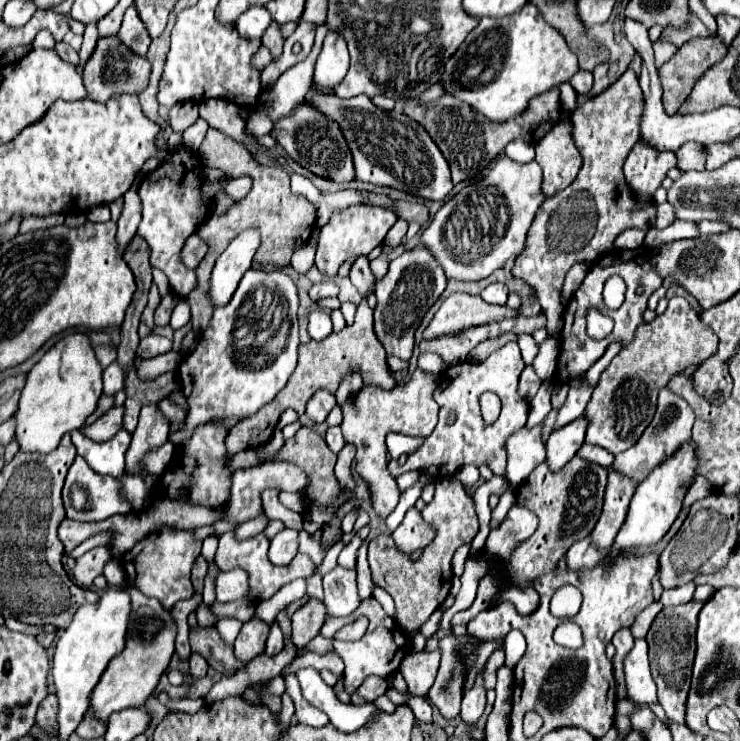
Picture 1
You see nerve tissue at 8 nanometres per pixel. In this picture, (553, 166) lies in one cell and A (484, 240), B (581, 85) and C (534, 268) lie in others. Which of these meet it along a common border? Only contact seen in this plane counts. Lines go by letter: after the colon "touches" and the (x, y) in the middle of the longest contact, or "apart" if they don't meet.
A: touches (542, 178)
B: apart
C: touches (579, 153)

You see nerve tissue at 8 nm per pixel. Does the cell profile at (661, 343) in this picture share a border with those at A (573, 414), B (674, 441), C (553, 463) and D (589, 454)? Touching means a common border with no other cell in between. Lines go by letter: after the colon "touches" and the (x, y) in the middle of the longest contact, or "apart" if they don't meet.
A: touches (588, 401)
B: touches (647, 426)
C: touches (586, 428)
D: touches (600, 446)

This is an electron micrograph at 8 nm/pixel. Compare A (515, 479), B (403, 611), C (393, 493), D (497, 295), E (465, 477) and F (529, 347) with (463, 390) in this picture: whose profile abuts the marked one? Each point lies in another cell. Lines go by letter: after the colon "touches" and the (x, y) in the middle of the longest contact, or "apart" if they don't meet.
A: touches (506, 450)
B: touches (444, 476)
C: touches (437, 406)
D: apart
E: touches (466, 465)
F: touches (520, 353)

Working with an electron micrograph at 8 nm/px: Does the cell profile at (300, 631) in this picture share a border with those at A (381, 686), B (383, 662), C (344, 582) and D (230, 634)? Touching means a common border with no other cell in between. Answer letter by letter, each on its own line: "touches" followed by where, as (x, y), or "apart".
A: apart
B: touches (323, 623)
C: touches (324, 606)
D: apart

